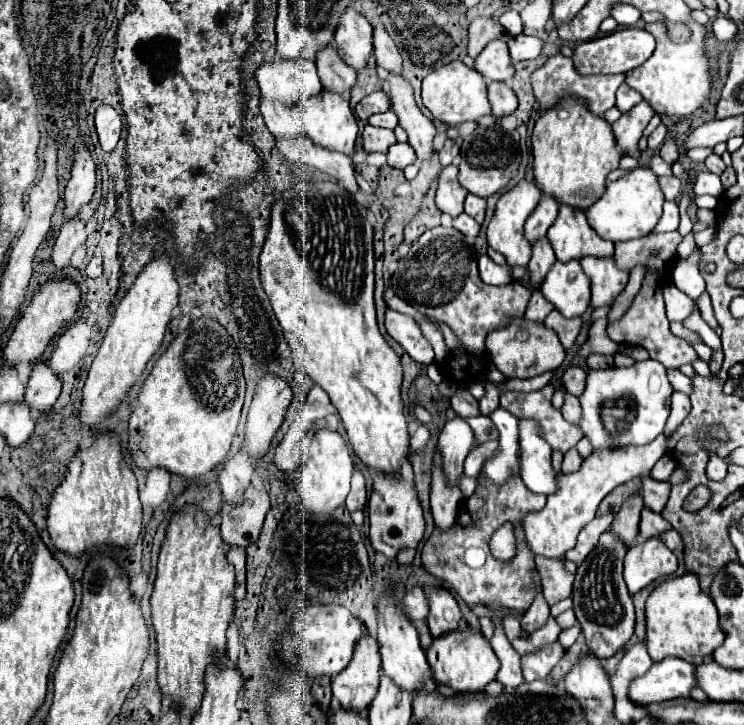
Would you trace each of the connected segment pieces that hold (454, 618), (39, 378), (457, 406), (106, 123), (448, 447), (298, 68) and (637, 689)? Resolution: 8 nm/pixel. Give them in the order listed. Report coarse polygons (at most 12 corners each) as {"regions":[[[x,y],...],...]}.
{"regions":[[[429,587],[433,637],[459,627],[461,611],[445,587]],[[47,363],[33,367],[25,403],[49,411],[61,395],[61,381]],[[457,389],[451,407],[463,417],[479,415],[479,403],[467,389]],[[109,105],[95,111],[103,151],[113,151],[121,135],[121,117]],[[451,419],[439,435],[441,467],[449,487],[459,487],[473,431]],[[311,61],[265,63],[261,97],[285,107],[323,87]],[[667,657],[635,677],[627,697],[635,705],[685,697],[695,667]]]}

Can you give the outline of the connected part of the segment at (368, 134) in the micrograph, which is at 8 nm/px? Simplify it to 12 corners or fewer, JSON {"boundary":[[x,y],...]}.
{"boundary":[[365,125],[363,149],[385,153],[397,141],[391,129]]}

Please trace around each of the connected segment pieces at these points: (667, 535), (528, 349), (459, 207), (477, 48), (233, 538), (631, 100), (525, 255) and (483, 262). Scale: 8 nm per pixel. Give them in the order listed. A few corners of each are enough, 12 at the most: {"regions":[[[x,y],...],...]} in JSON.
{"regions":[[[675,529],[663,533],[665,545],[683,559],[683,541]],[[511,319],[487,335],[509,379],[555,371],[565,349],[543,323]],[[455,165],[443,167],[435,203],[443,213],[463,213],[467,191]],[[479,17],[469,25],[467,55],[477,59],[483,47],[503,37],[493,17]],[[245,491],[245,503],[221,507],[227,545],[255,545],[269,511],[269,495]],[[623,83],[617,89],[617,109],[627,113],[643,97]],[[535,183],[505,193],[487,243],[511,267],[525,267],[531,245],[523,225],[539,203]],[[479,257],[479,277],[487,285],[507,285],[509,267]]]}

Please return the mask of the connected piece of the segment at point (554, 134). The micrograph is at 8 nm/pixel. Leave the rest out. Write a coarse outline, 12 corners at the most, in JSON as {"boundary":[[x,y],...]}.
{"boundary":[[567,93],[533,129],[543,193],[587,209],[621,153]]}

